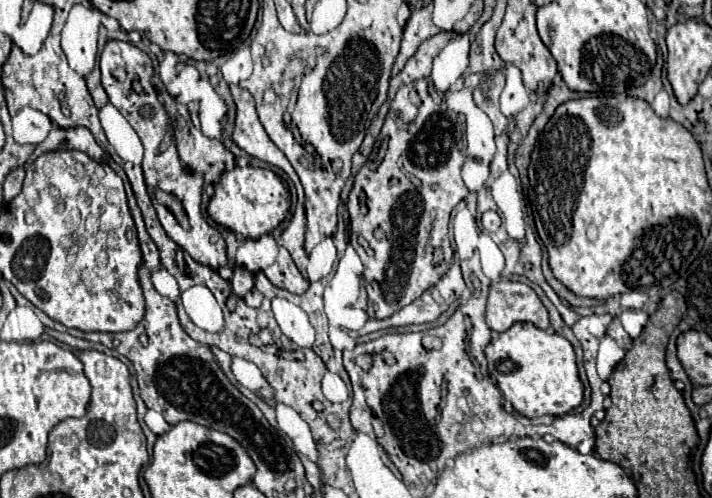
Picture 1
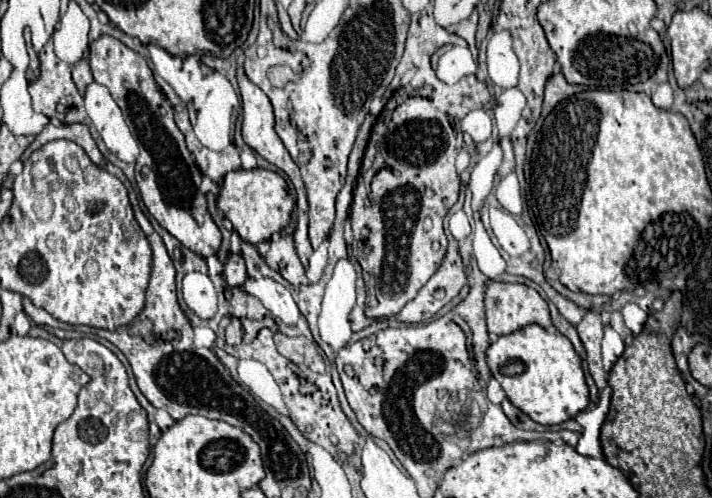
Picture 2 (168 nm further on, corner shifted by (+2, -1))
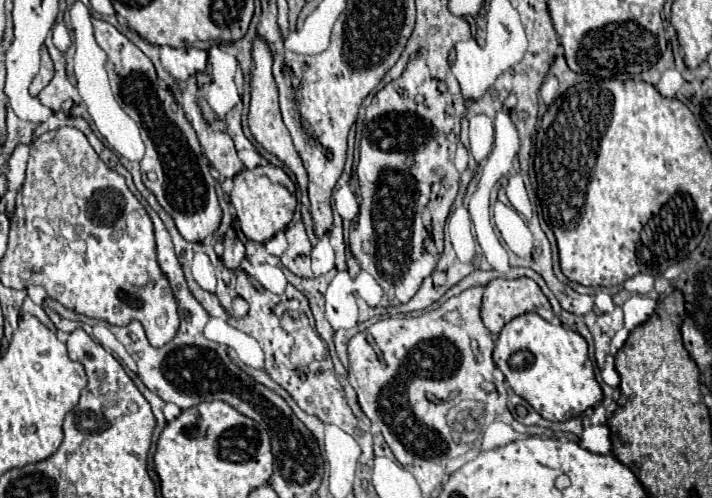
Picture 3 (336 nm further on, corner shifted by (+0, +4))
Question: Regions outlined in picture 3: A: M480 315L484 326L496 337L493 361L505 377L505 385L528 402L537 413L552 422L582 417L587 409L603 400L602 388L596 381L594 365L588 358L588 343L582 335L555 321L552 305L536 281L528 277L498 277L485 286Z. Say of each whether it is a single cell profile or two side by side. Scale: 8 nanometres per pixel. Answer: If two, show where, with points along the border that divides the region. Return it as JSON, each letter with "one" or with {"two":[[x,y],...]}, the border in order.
{"A":{"two":[[554,321],[544,319],[537,312],[528,311],[514,316],[495,335]]}}

